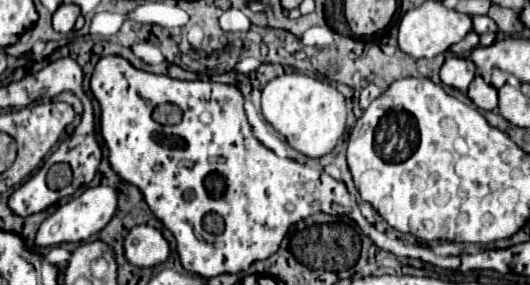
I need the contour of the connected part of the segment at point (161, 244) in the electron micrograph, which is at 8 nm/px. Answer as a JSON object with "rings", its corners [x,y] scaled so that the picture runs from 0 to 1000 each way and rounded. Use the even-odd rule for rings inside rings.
{"rings":[[[253,793],[234,835],[234,877],[245,926],[291,940],[321,898],[321,849],[291,793]]]}

